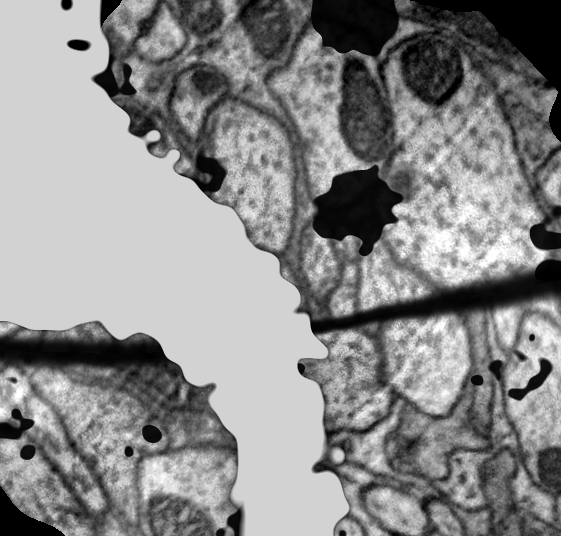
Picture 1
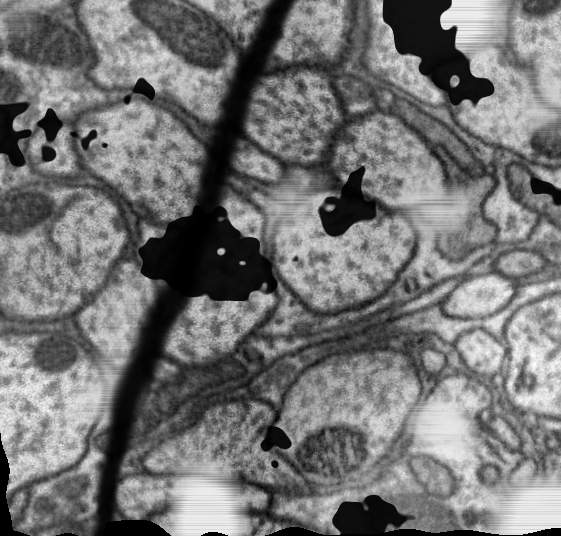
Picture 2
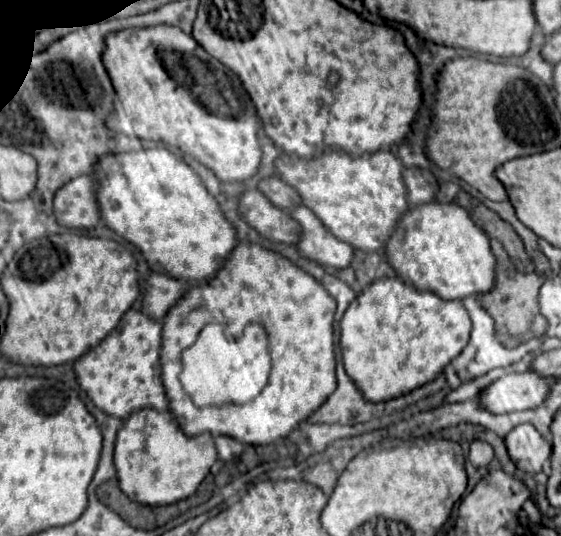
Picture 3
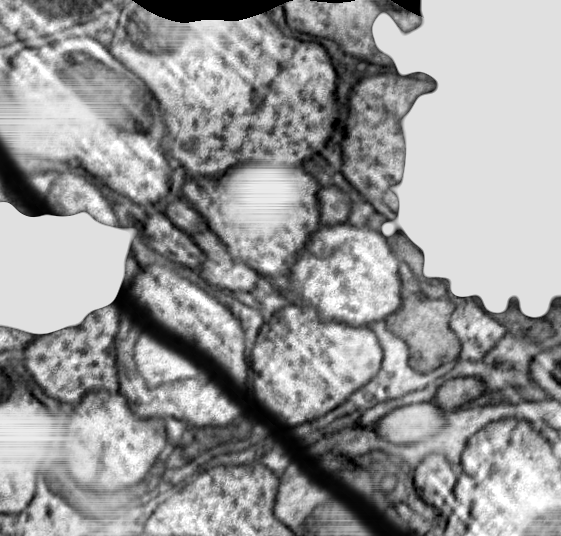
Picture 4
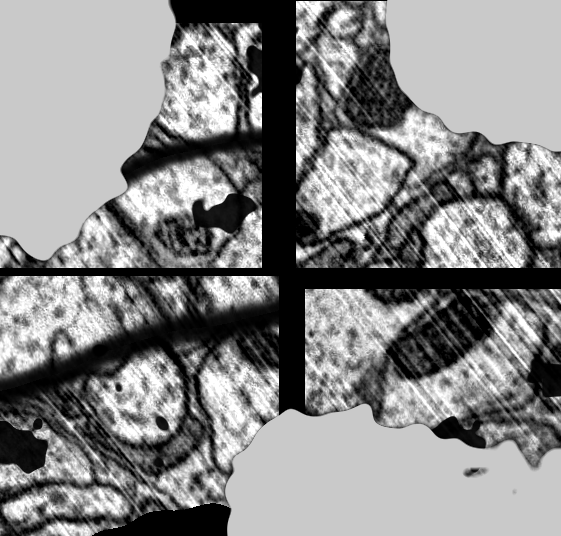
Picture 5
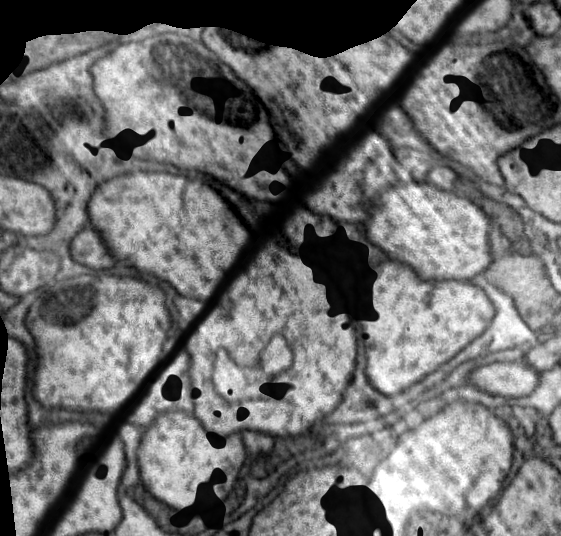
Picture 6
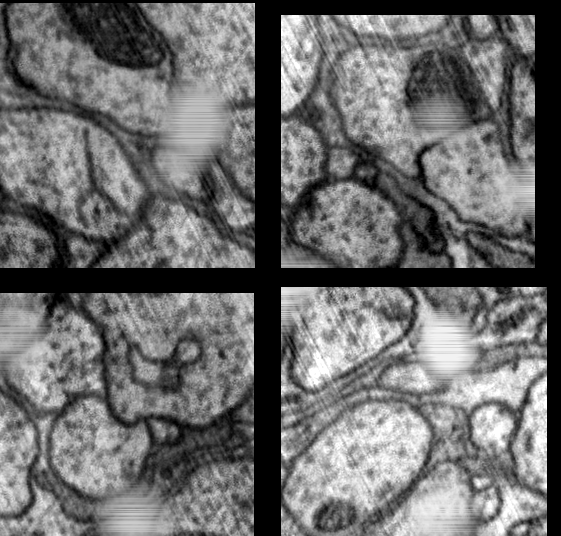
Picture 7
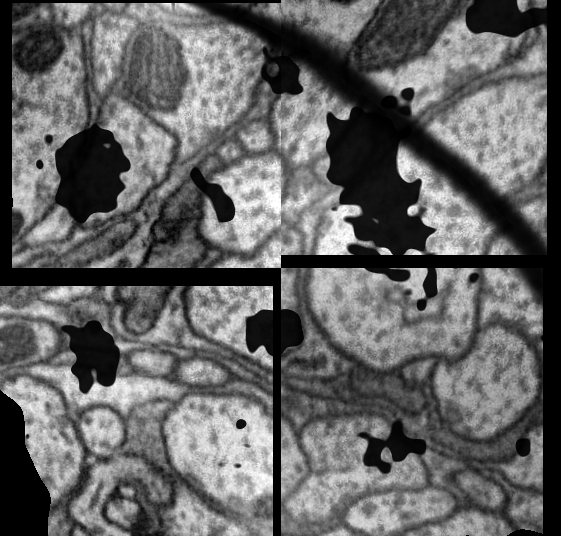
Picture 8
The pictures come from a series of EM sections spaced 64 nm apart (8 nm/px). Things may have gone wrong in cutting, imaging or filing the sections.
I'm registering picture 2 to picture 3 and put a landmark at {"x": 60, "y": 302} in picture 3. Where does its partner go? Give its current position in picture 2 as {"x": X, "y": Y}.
{"x": 43, "y": 253}

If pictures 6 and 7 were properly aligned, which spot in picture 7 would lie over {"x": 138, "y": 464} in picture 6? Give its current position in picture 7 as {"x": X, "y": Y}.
{"x": 49, "y": 452}

